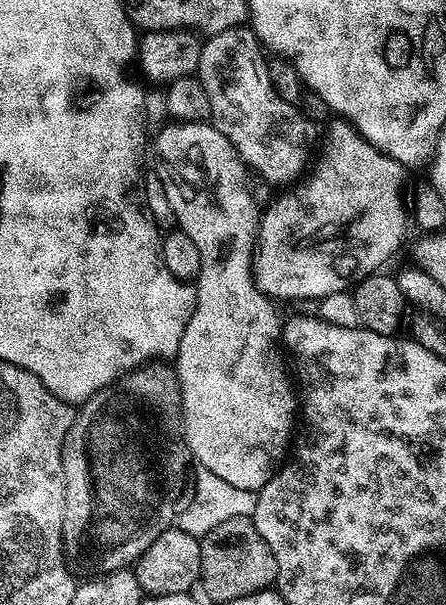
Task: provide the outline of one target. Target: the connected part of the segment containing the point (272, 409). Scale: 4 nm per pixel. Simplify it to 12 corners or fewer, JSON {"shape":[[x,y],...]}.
{"shape":[[208,122],[155,135],[202,256],[174,359],[191,457],[259,492],[294,438],[261,215]]}

